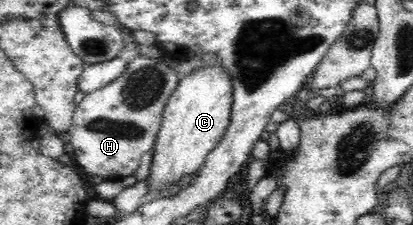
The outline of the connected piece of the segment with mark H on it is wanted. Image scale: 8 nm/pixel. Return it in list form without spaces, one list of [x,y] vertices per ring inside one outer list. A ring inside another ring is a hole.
[[[138,54],[128,62],[127,66],[124,73],[120,77],[116,77],[106,87],[85,94],[83,100],[76,105],[72,125],[68,131],[71,136],[70,142],[74,150],[76,163],[88,175],[99,175],[104,180],[122,180],[124,177],[134,175],[138,165],[140,165],[142,155],[153,148],[163,118],[163,109],[179,83],[180,75],[174,68],[165,65],[160,58]]]

